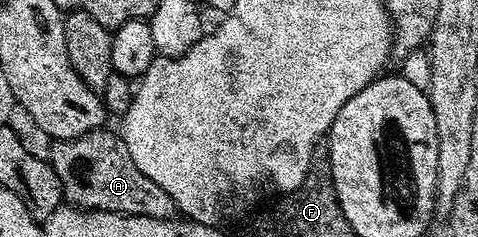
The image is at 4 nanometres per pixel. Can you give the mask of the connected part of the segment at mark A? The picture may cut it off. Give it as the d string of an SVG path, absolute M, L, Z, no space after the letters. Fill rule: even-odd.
M107 129L90 131L75 139L60 139L51 146L49 162L54 166L56 177L60 177L63 200L69 206L84 211L116 211L120 215L151 215L157 219L168 219L175 214L172 197L136 169L128 145L124 145L121 134L114 135Z

